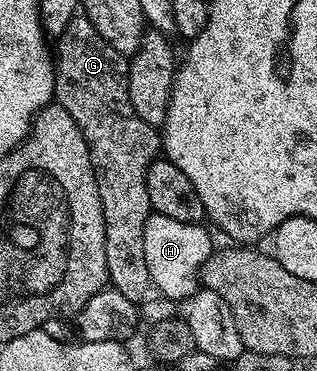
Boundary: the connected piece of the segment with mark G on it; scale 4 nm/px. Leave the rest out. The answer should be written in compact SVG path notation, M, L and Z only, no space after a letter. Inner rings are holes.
M72 16L63 33L57 37L57 44L59 49L56 47L53 52L54 99L65 110L69 110L73 122L77 122L83 131L87 148L91 151L91 165L101 198L101 214L105 218L107 278L110 287L125 294L129 302L139 306L146 298L147 291L153 288L149 265L145 262L145 222L153 215L147 175L151 163L160 159L161 136L156 128L148 124L143 130L145 136L137 134L137 110L129 110L129 98L125 98L125 90L129 90L128 57L122 56L117 50L109 50L109 42L101 42L101 34L97 34L93 22L89 22L87 16ZM117 122L121 128L113 128ZM101 130L107 130L107 134L101 134ZM109 130L125 130L125 134L109 134Z

